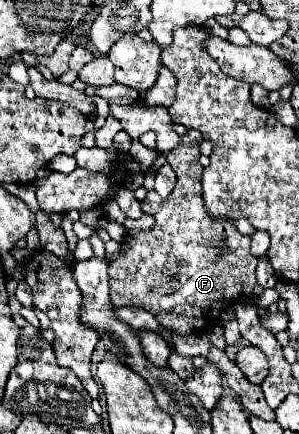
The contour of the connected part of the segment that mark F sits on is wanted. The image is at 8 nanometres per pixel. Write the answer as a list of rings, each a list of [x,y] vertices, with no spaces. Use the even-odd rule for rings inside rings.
[[[190,129],[180,137],[180,143],[166,153],[168,163],[178,175],[176,187],[166,199],[160,199],[154,191],[148,191],[142,201],[142,211],[152,213],[156,217],[156,225],[148,231],[128,231],[122,241],[122,255],[110,263],[110,299],[116,307],[142,307],[152,313],[158,323],[170,333],[192,335],[192,333],[208,333],[212,331],[222,311],[236,301],[258,301],[264,287],[256,281],[256,257],[250,257],[250,237],[238,233],[234,221],[214,221],[210,213],[206,213],[202,191],[200,191],[200,143],[204,141],[202,133]]]

